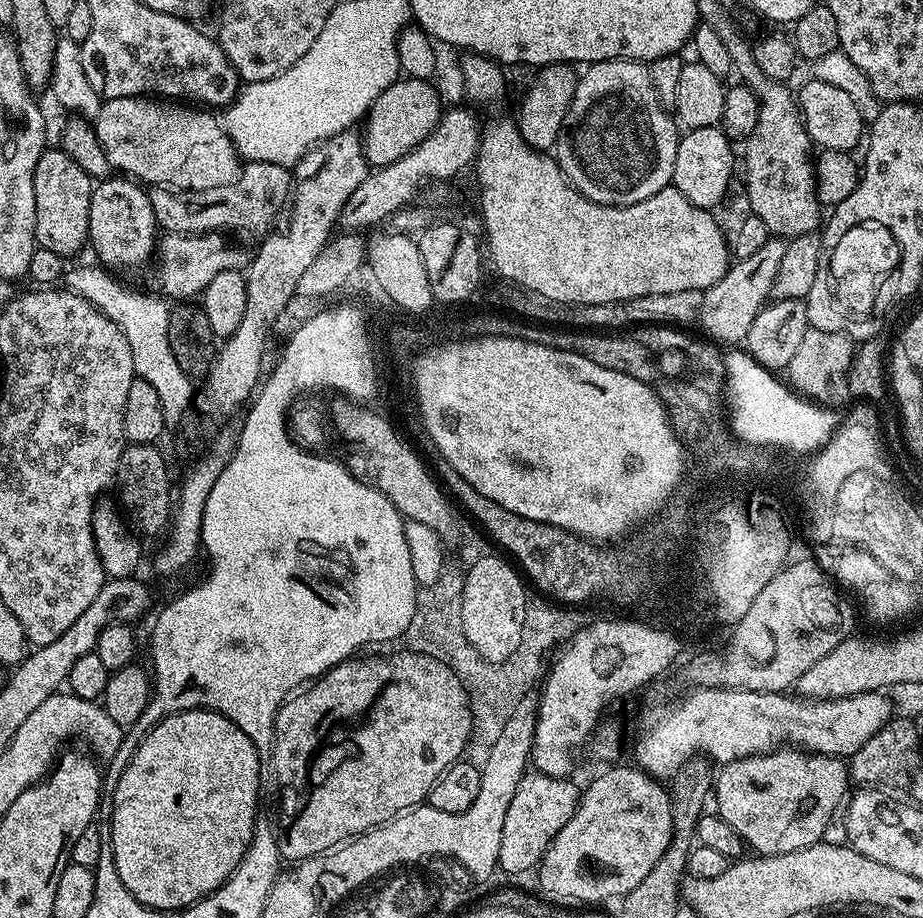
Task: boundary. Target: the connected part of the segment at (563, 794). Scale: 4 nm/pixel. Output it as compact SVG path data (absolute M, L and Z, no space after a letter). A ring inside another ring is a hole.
M535 770L529 771L518 782L518 790L514 790L514 799L510 801L510 810L506 810L506 823L502 825L502 846L500 847L499 871L509 872L516 876L519 872L528 872L537 867L540 861L544 859L544 851L550 846L550 842L570 822L574 810L580 804L582 795L581 785L575 784L575 779L561 778L558 776L547 776Z

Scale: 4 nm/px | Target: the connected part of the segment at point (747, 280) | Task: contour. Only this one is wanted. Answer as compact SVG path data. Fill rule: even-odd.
M770 238L762 250L750 254L750 258L736 260L727 274L714 286L704 289L700 307L699 327L704 327L703 335L717 345L740 346L744 344L746 334L750 334L750 325L758 318L761 308L769 303L774 278L778 276L778 265L782 263L785 241Z

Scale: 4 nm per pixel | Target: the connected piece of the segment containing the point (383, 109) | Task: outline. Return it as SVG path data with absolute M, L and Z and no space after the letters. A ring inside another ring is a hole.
M401 78L382 90L382 94L378 94L362 124L364 157L373 169L398 162L398 158L410 154L414 146L421 144L432 133L442 115L440 96L434 85L435 83L426 80Z

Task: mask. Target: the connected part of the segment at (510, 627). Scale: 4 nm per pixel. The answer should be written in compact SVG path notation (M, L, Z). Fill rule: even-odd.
M503 555L500 556L481 556L473 564L467 565L462 590L461 620L458 623L459 631L467 640L467 647L476 651L475 655L479 659L497 666L503 665L503 660L512 660L520 651L522 624L529 597L529 593L524 592L525 581L521 573L515 567L512 569Z

